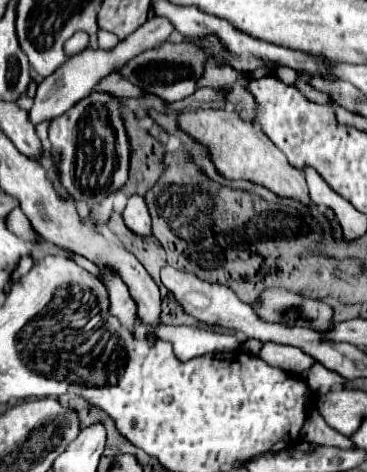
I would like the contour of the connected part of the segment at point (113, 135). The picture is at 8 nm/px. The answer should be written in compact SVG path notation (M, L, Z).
M92 92L82 102L78 102L68 114L56 118L50 124L50 142L52 142L52 160L60 180L60 186L70 194L76 204L94 204L102 202L108 194L120 190L128 178L128 158L130 144L122 124L116 118L108 118L104 108L112 102L108 94Z

